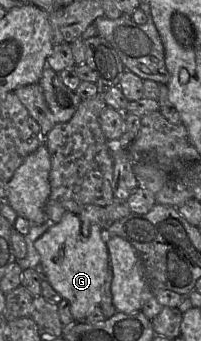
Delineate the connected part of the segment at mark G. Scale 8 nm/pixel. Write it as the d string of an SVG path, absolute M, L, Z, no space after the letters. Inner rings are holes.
M66 212L35 241L40 256L39 266L46 280L69 303L76 322L84 322L101 302L102 288L110 269L108 249L101 232L99 225L83 220L76 213Z

